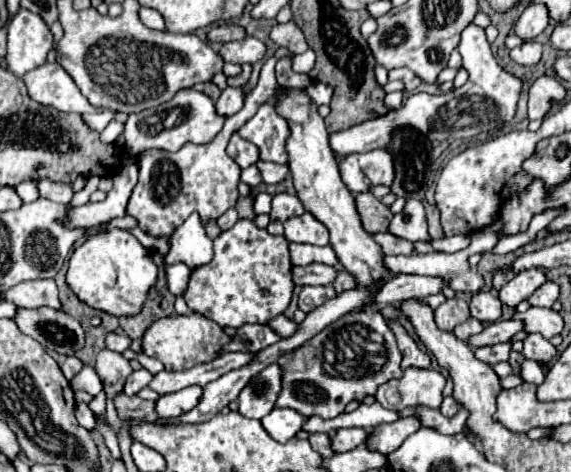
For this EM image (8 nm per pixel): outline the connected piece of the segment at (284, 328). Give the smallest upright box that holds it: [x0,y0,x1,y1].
[269,315,299,337]

